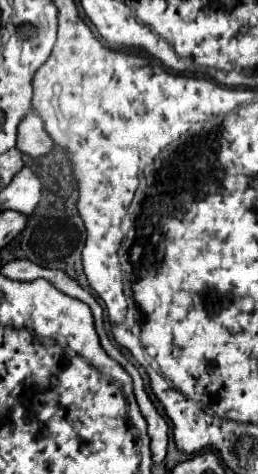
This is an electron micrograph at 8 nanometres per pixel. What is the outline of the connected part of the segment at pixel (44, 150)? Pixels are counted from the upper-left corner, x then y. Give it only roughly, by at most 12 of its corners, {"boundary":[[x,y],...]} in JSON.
{"boundary":[[35,112],[19,126],[17,148],[33,158],[53,150]]}

